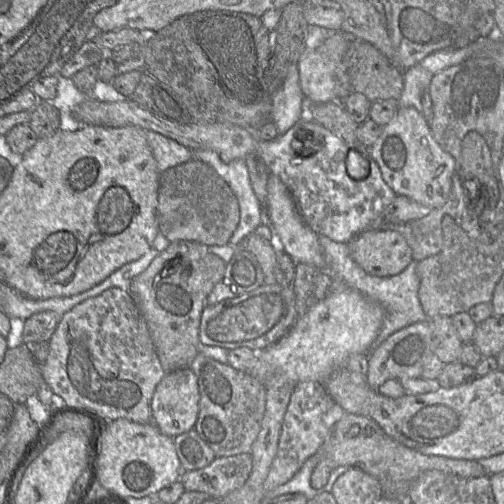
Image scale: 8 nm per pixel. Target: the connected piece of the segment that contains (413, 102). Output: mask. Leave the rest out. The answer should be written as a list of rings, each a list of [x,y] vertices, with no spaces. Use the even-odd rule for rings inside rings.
[[[420,63],[403,71],[404,86],[398,99],[399,107],[414,107],[422,113],[421,98],[425,91],[429,91],[429,86],[433,74],[423,68]]]

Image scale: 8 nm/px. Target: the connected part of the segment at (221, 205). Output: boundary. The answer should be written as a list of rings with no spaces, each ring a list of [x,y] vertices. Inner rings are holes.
[[[193,157],[160,173],[158,229],[170,242],[195,241],[206,246],[228,244],[240,219],[238,200],[210,165]]]

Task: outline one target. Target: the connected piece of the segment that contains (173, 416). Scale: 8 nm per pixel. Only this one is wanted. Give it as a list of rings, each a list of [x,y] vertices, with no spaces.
[[[190,368],[168,372],[157,384],[151,400],[152,422],[163,434],[172,438],[188,432],[194,428],[197,421],[199,400],[197,377]]]

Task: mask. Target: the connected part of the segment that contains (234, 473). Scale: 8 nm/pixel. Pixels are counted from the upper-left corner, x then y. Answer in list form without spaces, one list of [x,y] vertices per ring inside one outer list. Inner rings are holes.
[[[251,453],[216,457],[208,466],[185,471],[178,476],[185,491],[199,491],[218,500],[230,492],[241,488],[252,471]]]

